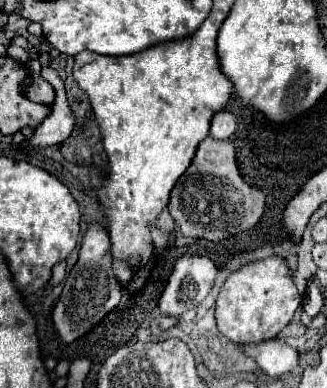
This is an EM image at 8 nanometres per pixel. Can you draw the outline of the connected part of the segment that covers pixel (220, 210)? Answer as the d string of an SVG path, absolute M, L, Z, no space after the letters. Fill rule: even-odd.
M206 137L200 143L186 173L176 181L170 193L168 211L178 223L182 235L222 241L230 235L252 229L252 221L258 221L264 213L264 199L266 197L260 189L250 187L242 179L236 167L232 141L216 141Z

